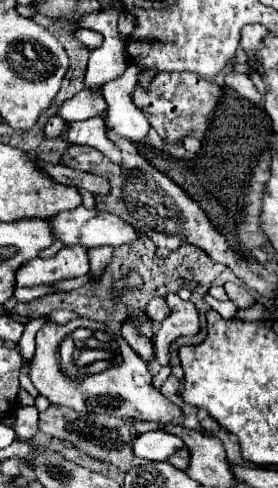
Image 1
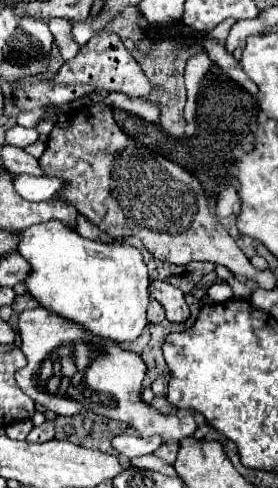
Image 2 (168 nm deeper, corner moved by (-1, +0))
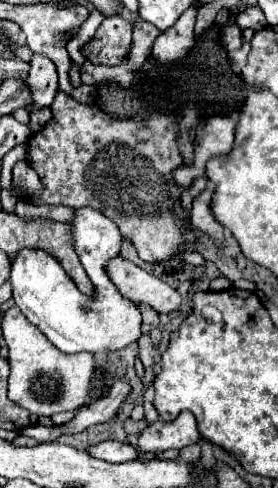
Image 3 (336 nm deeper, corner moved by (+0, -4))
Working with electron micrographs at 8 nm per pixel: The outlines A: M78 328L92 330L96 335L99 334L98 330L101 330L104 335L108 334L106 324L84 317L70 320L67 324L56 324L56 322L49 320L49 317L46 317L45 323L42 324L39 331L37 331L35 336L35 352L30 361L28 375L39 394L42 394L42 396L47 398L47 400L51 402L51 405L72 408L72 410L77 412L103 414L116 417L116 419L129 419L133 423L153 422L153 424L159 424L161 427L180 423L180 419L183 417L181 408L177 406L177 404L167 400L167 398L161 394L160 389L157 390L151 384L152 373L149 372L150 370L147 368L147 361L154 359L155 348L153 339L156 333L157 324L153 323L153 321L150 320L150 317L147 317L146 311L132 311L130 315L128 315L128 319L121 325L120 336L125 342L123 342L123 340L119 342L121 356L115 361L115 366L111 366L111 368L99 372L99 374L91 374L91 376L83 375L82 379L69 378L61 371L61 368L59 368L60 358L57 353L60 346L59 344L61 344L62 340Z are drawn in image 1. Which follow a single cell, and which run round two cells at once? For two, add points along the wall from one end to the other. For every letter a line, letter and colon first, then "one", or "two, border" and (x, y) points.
A: two, border (126, 340), (135, 351), (146, 362)

